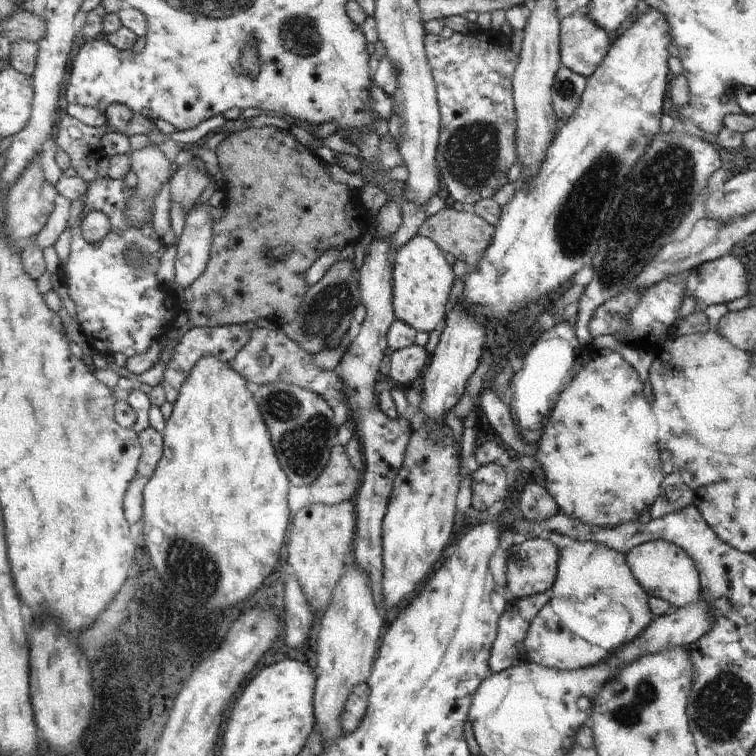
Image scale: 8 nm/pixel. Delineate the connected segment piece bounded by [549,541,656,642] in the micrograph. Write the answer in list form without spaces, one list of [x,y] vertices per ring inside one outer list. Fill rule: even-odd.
[[[574,541],[559,549],[557,574],[549,592],[551,599],[559,595],[572,600],[586,600],[591,595],[603,593],[620,604],[630,614],[631,624],[627,642],[634,641],[656,618],[648,605],[650,596],[630,572],[625,555],[602,544]]]

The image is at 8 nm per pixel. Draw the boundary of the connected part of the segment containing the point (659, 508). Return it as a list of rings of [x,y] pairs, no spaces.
[[[672,473],[661,483],[662,495],[650,507],[652,519],[687,508],[693,502],[693,491]]]

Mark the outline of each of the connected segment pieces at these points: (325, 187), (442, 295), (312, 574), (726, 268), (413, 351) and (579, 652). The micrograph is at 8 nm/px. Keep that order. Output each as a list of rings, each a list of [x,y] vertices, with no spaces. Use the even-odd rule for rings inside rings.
[[[264,126],[264,128],[249,127],[240,132],[234,132],[229,135],[221,144],[214,150],[218,157],[218,166],[222,170],[224,180],[226,181],[225,201],[222,203],[224,210],[223,218],[213,222],[213,234],[211,239],[210,259],[205,269],[205,272],[189,287],[194,295],[194,300],[190,302],[190,310],[187,311],[189,322],[192,327],[218,327],[225,325],[244,325],[248,321],[256,321],[259,318],[267,319],[276,323],[279,328],[289,324],[298,313],[298,308],[301,306],[305,292],[308,286],[305,282],[305,275],[312,267],[312,264],[328,250],[342,249],[348,244],[352,244],[361,240],[367,231],[372,231],[375,224],[375,218],[371,217],[362,202],[360,202],[360,193],[356,189],[350,189],[346,184],[340,184],[332,181],[331,174],[328,171],[326,162],[315,154],[314,151],[308,150],[306,146],[302,146],[300,142],[291,134],[289,130],[281,130],[274,126]],[[213,292],[219,292],[228,304],[234,304],[234,308],[225,308],[221,312],[220,318],[210,318],[210,316],[202,316],[200,314],[200,306],[204,304],[204,298]]]
[[[414,236],[395,252],[391,266],[394,315],[418,332],[432,332],[446,314],[446,303],[450,298],[455,274],[445,254],[432,240]]]
[[[354,500],[333,506],[313,504],[297,511],[293,517],[290,539],[287,541],[288,563],[296,575],[302,593],[312,606],[311,610],[326,611],[333,598],[333,591],[344,575],[348,544],[355,536]]]
[[[728,252],[724,257],[706,262],[688,272],[687,296],[696,299],[696,311],[704,311],[711,305],[727,305],[733,300],[748,295],[748,274],[744,272],[746,266]]]
[[[410,346],[395,351],[390,357],[388,376],[394,384],[405,387],[412,386],[416,378],[421,378],[430,355],[422,346]]]
[[[549,602],[538,612],[538,615],[530,622],[523,650],[525,658],[530,663],[538,664],[553,670],[574,671],[586,669],[596,665],[610,652],[600,646],[587,642],[578,634],[569,630],[552,610]]]

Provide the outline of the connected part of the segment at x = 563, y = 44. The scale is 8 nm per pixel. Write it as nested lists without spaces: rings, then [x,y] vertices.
[[[583,13],[562,18],[560,31],[561,64],[588,79],[610,49],[608,32]]]

